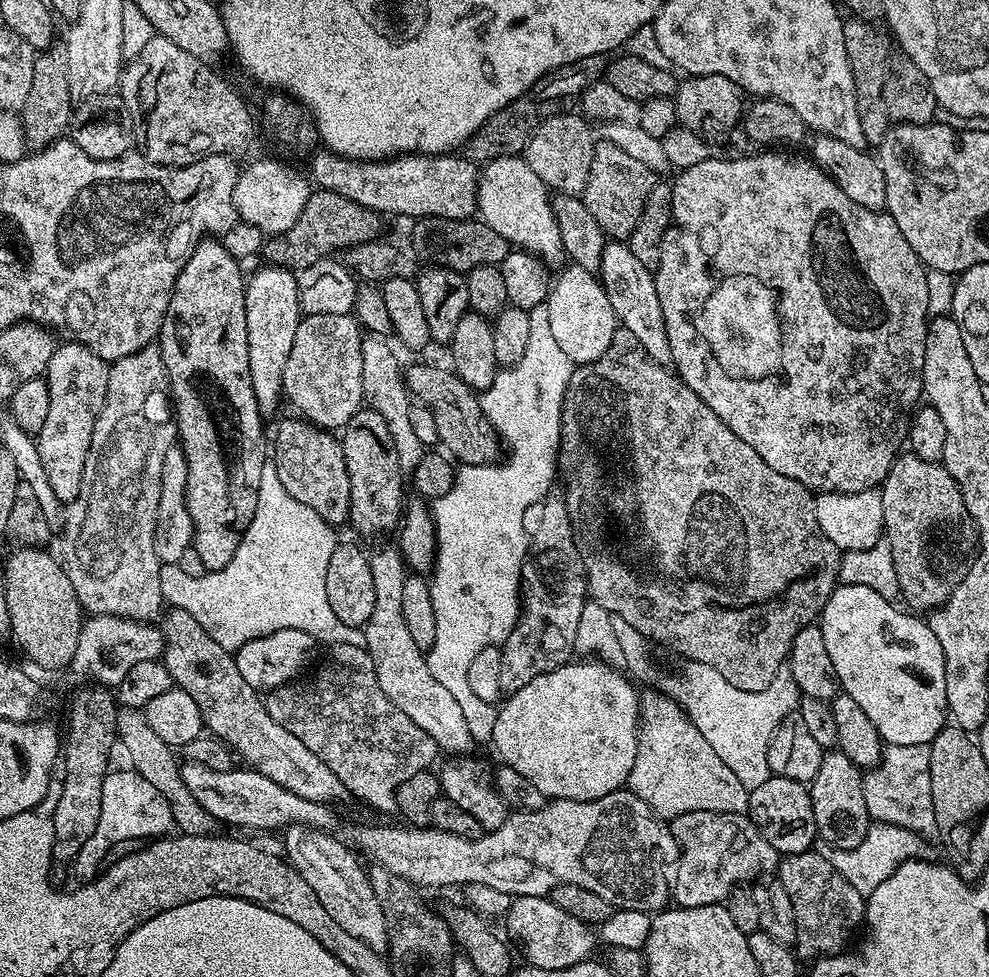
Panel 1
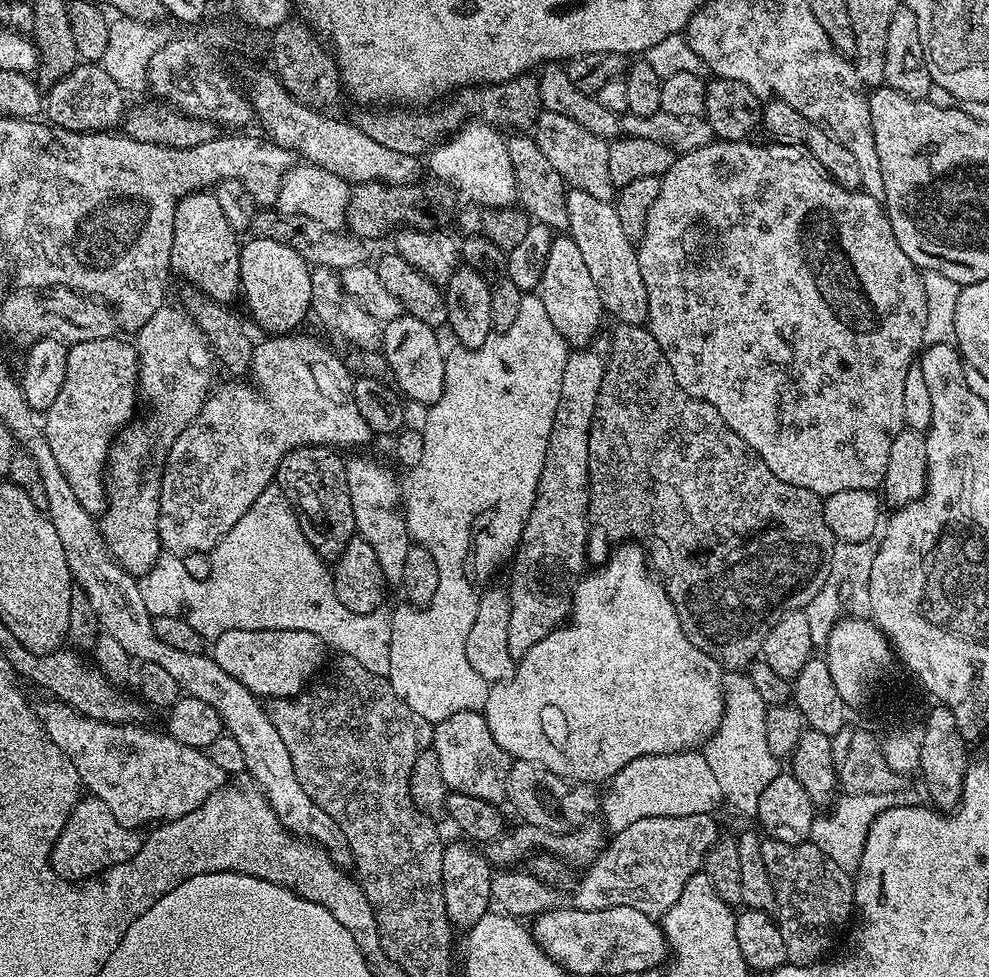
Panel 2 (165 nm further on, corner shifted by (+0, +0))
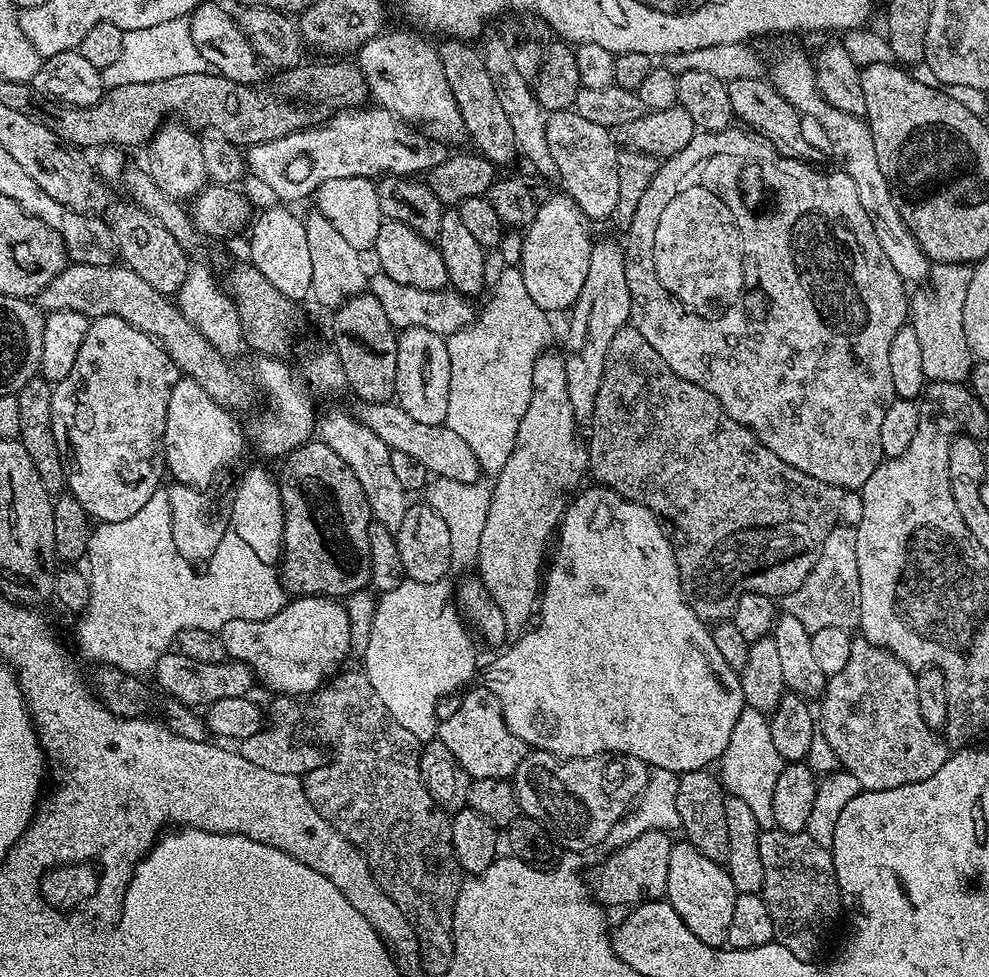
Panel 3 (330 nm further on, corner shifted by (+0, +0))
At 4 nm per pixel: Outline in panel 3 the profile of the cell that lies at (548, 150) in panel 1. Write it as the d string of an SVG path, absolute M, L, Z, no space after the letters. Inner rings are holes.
M575 110L547 113L547 145L558 168L558 184L585 213L589 221L604 220L618 206L618 145L607 128L582 118Z

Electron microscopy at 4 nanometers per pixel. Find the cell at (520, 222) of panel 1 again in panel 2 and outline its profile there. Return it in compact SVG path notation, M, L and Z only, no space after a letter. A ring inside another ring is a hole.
M482 120L465 123L443 144L437 144L427 153L426 168L432 171L429 173L435 179L455 188L465 201L482 208L506 208L516 200L514 166L510 166L508 143L497 129Z

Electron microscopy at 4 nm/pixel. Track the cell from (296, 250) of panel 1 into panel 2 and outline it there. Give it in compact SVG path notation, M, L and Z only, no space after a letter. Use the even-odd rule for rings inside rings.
M435 178L426 180L411 184L382 184L375 180L355 185L348 197L347 231L365 242L373 242L379 236L387 237L401 228L423 232L447 229L458 211L458 193L455 188Z

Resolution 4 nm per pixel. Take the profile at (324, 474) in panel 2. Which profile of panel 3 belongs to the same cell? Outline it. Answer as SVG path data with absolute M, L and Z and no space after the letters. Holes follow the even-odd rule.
M309 442L295 448L283 457L284 469L278 472L280 497L284 507L284 539L282 563L279 565L280 582L285 592L293 597L327 596L349 598L367 589L372 582L370 574L370 534L368 528L374 523L372 511L362 494L362 482L354 478L354 470L322 442Z

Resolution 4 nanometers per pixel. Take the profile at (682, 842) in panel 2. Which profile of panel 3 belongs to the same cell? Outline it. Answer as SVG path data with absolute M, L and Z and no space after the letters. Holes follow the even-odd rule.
M653 830L634 838L634 842L609 851L608 857L596 868L590 879L590 892L601 905L645 904L647 900L661 899L667 893L666 874L670 870L670 850L674 840L664 830Z

